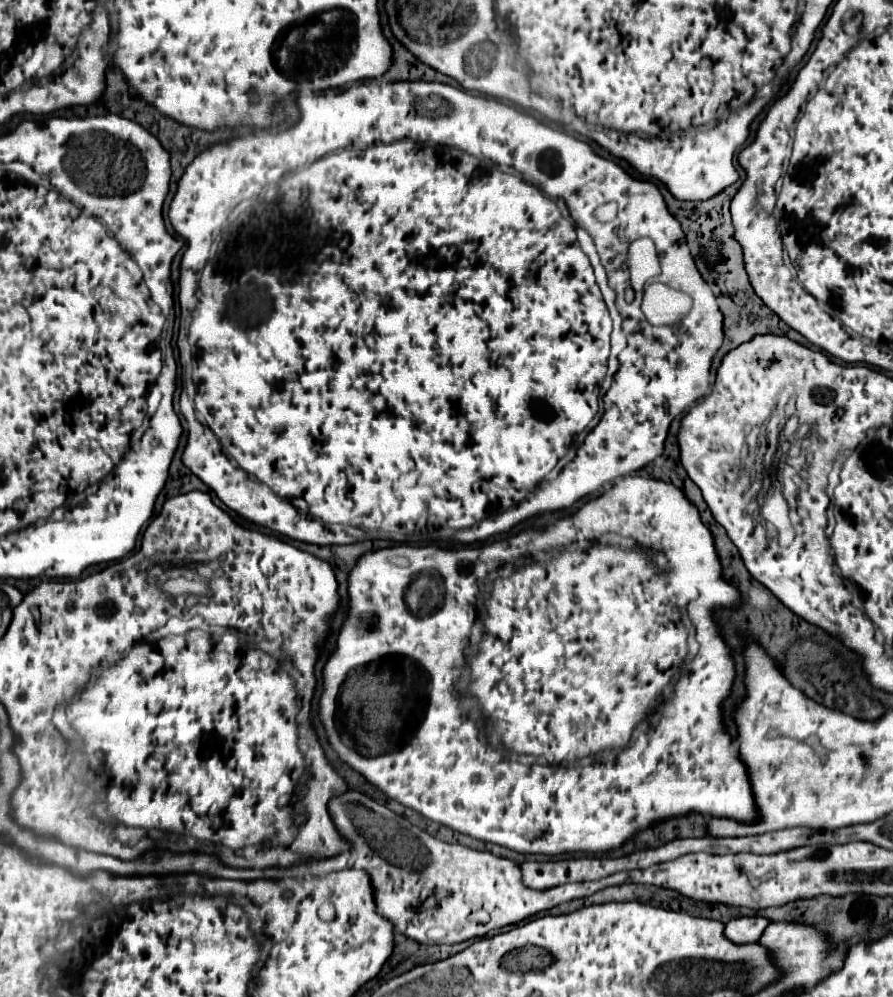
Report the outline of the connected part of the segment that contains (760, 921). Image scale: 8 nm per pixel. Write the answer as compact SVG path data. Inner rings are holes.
M739 917L731 919L725 925L725 937L733 941L735 945L745 945L745 943L755 943L763 929L769 925L765 917Z

